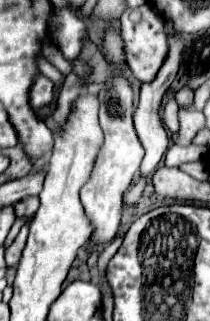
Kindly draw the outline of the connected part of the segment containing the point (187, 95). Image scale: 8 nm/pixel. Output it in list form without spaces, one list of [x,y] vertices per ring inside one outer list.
[[[184,87],[184,89],[180,89],[180,91],[174,95],[174,99],[176,99],[178,107],[190,107],[190,105],[194,103],[194,91],[188,89],[188,87]]]

